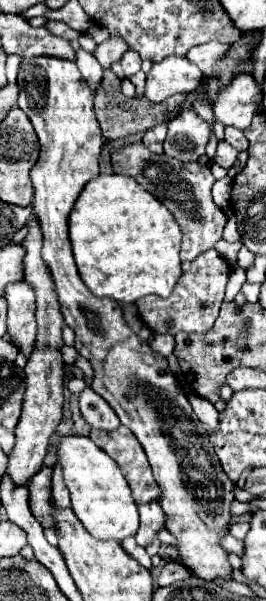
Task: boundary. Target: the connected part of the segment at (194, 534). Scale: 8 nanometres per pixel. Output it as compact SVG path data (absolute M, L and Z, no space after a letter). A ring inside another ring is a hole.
M32 57L32 59L22 59L22 63L20 63L20 71L18 71L18 87L20 87L20 91L22 91L22 93L20 93L20 99L18 99L18 107L28 115L28 119L32 121L32 125L34 125L34 129L36 129L36 135L38 135L38 139L40 139L40 159L38 159L36 167L30 171L30 177L32 177L32 183L34 183L34 215L40 217L40 227L42 227L42 231L44 231L44 261L46 261L48 267L52 269L52 277L54 277L54 283L56 283L56 291L58 291L58 299L60 299L60 307L62 307L62 315L64 315L64 319L66 319L66 325L70 325L70 327L74 329L74 333L76 333L76 345L74 345L74 347L78 349L78 353L80 353L82 357L86 357L86 359L92 363L94 379L92 379L92 385L90 385L90 387L92 387L102 399L108 401L108 405L116 411L120 423L122 423L124 427L128 427L128 429L136 435L136 439L140 441L142 449L146 451L148 461L150 461L152 471L154 471L154 479L156 479L156 483L158 483L160 489L162 489L160 505L162 505L162 509L164 509L164 513L166 513L166 517L168 517L166 529L168 529L170 533L174 533L174 537L176 537L176 541L178 541L176 547L178 547L178 551L180 551L180 561L182 561L182 563L184 563L194 575L198 575L198 577L202 577L202 579L206 579L206 581L214 581L216 577L220 577L220 579L230 579L230 569L232 569L232 567L230 567L230 563L228 563L228 559L226 559L228 553L220 547L218 539L220 539L220 535L226 533L228 523L230 523L230 519L232 519L230 503L234 501L234 493L232 493L234 483L226 477L226 473L224 473L224 469L222 469L222 465L220 465L216 453L212 451L212 447L210 447L210 443L208 443L208 431L206 431L204 423L198 421L198 417L196 417L196 413L194 413L194 409L192 409L188 397L184 395L184 391L182 391L180 385L178 385L178 379L174 377L174 373L168 371L168 363L166 363L166 359L164 359L162 355L156 355L156 353L148 347L146 341L138 339L138 337L130 331L130 327L128 327L128 325L124 323L124 319L122 319L122 309L120 309L120 305L118 305L114 299L108 299L108 297L94 297L94 295L90 293L90 289L82 283L78 271L76 271L76 265L74 265L74 257L72 257L72 249L70 249L70 239L68 239L68 215L70 215L70 211L72 211L72 205L74 205L76 197L78 197L80 191L84 189L84 185L86 185L90 179L94 179L94 177L98 175L98 157L100 157L102 143L104 143L104 137L102 137L100 127L98 127L96 117L94 117L94 91L92 91L92 89L88 87L88 83L82 79L82 75L80 75L80 71L78 71L78 67L76 67L74 61L68 61L68 59L56 59L56 57ZM156 401L160 401L160 409L156 409L156 407L152 405L152 403L156 403Z

